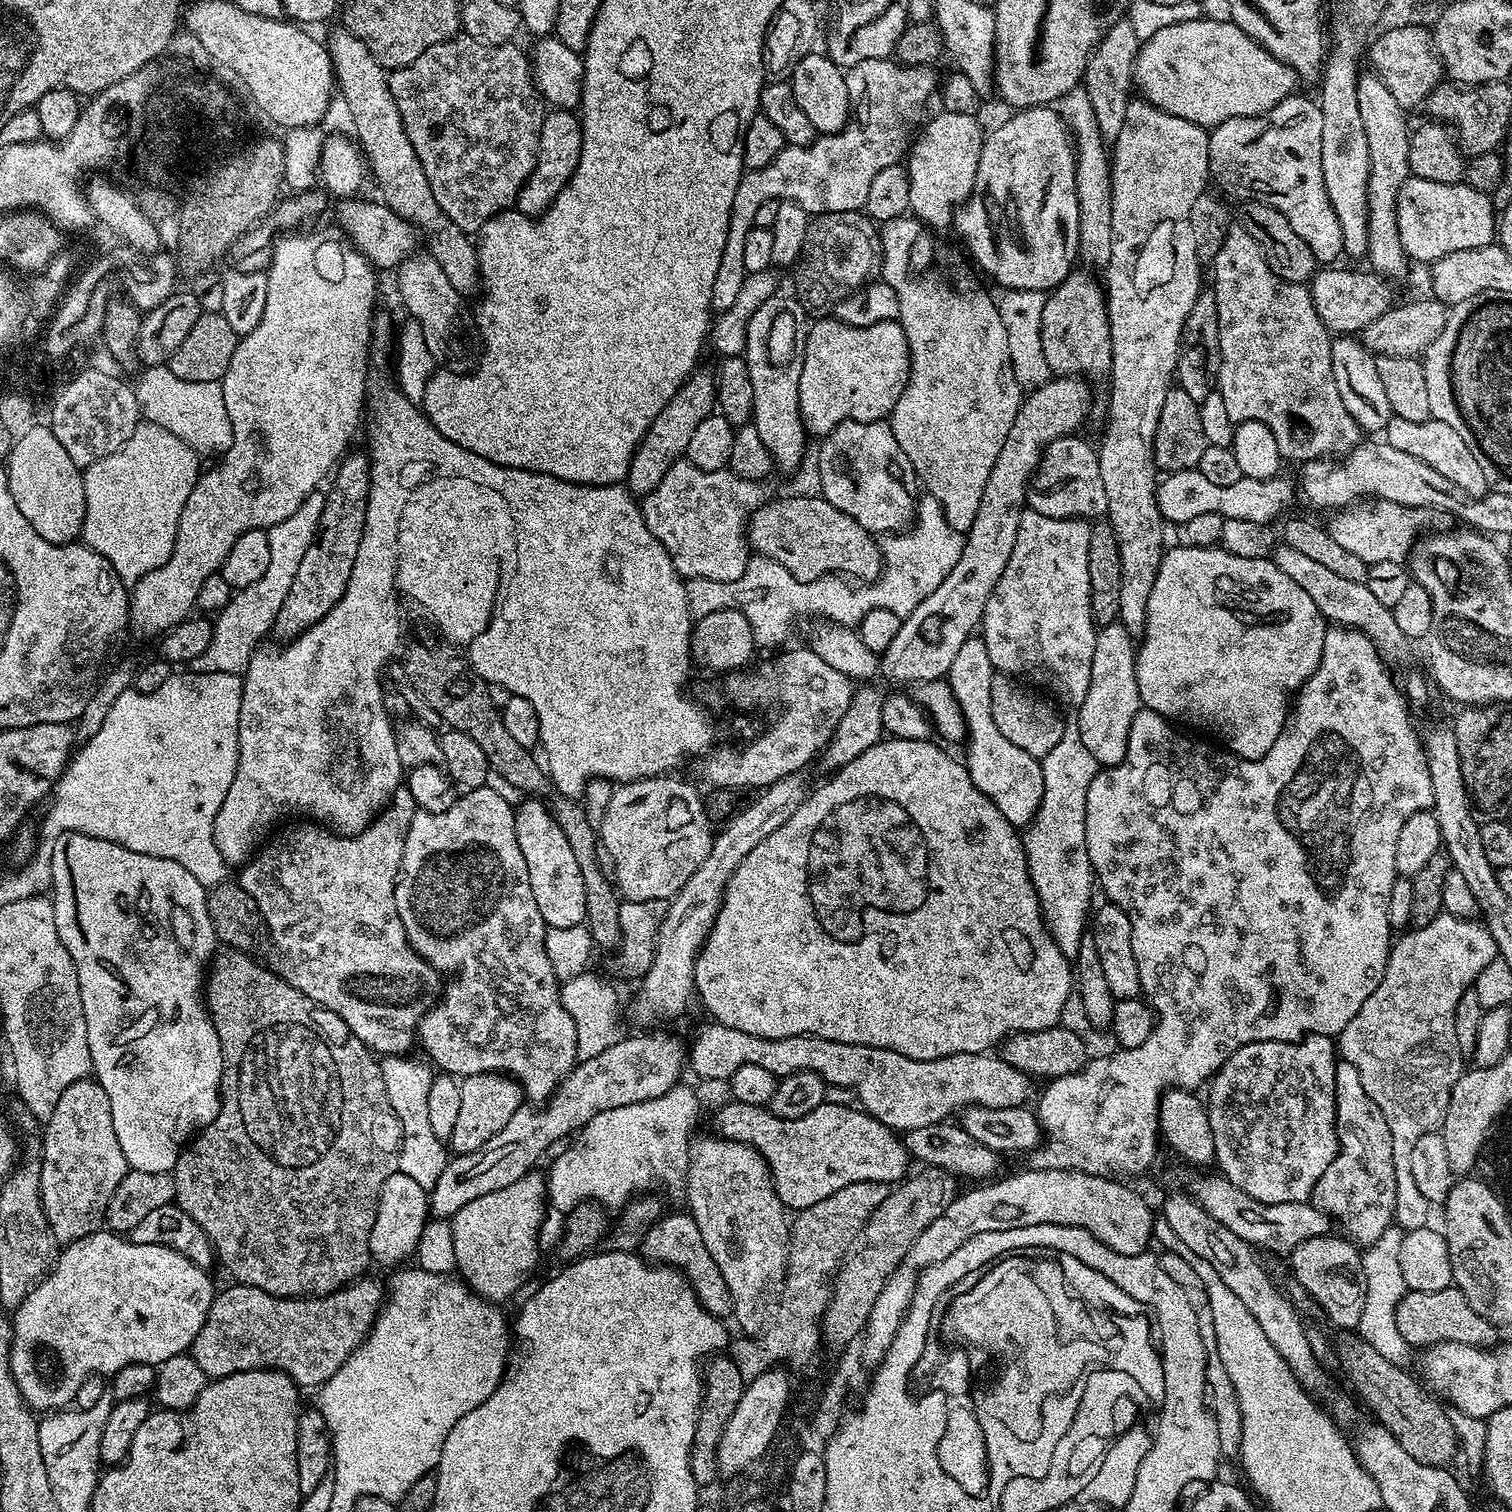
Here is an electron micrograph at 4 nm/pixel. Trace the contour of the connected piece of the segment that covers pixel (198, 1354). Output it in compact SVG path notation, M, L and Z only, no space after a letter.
M357 1278L344 1285L338 1292L331 1292L325 1296L275 1296L274 1294L266 1294L266 1290L258 1290L249 1284L239 1282L229 1283L229 1288L224 1288L215 1293L212 1297L212 1305L206 1314L206 1322L202 1326L202 1330L198 1330L198 1338L194 1338L190 1354L194 1358L194 1362L198 1362L198 1366L202 1366L202 1370L209 1378L219 1378L221 1376L229 1376L230 1374L238 1374L246 1370L254 1370L255 1368L275 1368L277 1372L284 1372L293 1380L293 1382L301 1389L311 1390L319 1389L321 1384L325 1384L340 1367L346 1362L346 1358L350 1358L353 1350L367 1338L368 1332L372 1328L376 1316L379 1314L381 1307L386 1299L386 1288L383 1283L379 1284L376 1280L368 1280L369 1278Z

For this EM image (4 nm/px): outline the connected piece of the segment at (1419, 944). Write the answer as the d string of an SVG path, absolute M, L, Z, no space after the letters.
M1441 914L1434 922L1401 936L1388 954L1386 974L1378 982L1378 990L1366 998L1362 1010L1340 1032L1338 1052L1358 1070L1366 1094L1386 1114L1394 1142L1394 1220L1407 1230L1429 1223L1430 1205L1422 1198L1410 1166L1414 1146L1422 1134L1443 1129L1450 1094L1466 1068L1455 1041L1454 1010L1462 994L1475 985L1478 974L1498 953L1487 926L1467 916Z

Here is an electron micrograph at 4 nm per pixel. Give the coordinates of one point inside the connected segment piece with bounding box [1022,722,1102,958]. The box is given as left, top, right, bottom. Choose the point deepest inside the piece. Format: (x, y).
(1059, 865)

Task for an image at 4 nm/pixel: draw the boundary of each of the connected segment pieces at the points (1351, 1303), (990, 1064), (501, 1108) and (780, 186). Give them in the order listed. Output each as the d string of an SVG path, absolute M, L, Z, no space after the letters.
M1343 1235L1315 1236L1302 1242L1290 1254L1291 1275L1308 1291L1309 1296L1336 1328L1359 1329L1362 1310L1366 1310L1366 1274L1361 1249Z
M708 1022L708 1025L696 1036L692 1044L692 1068L704 1080L720 1080L727 1082L738 1070L738 1066L763 1066L778 1078L795 1072L813 1072L818 1074L824 1083L834 1087L848 1088L856 1095L859 1107L869 1112L878 1122L892 1129L897 1134L910 1130L918 1130L922 1126L939 1124L969 1106L986 1106L987 1108L1019 1108L1029 1103L1032 1096L1033 1077L1027 1072L1010 1066L1000 1059L999 1055L984 1056L983 1051L966 1054L950 1054L946 1058L933 1060L915 1060L902 1054L894 1054L894 1050L882 1050L874 1046L834 1042L821 1036L791 1036L790 1038L758 1038L758 1034L745 1034L742 1030L734 1030L725 1024Z
M499 1072L465 1076L460 1080L460 1089L462 1103L450 1141L450 1147L453 1148L451 1151L456 1154L473 1152L486 1146L486 1142L490 1142L490 1138L494 1138L494 1134L498 1134L498 1130L502 1130L502 1126L510 1122L510 1118L514 1118L514 1114L526 1100L519 1083L513 1077Z
M870 58L866 62L858 62L845 71L846 90L850 94L852 114L848 118L848 125L842 132L835 132L829 136L817 135L812 143L806 146L787 145L770 162L770 166L750 168L738 182L738 191L734 194L734 206L730 210L730 230L726 234L726 250L722 250L722 262L718 266L718 275L714 278L714 294L712 306L717 313L723 313L738 299L742 282L746 282L748 271L745 261L746 234L753 227L754 213L758 206L767 200L789 200L809 214L821 216L827 212L859 212L864 207L866 198L870 194L870 185L874 177L886 166L894 166L905 159L910 147L910 141L917 135L918 129L926 120L926 98L937 91L938 76L936 68L922 65L906 65L895 58Z

